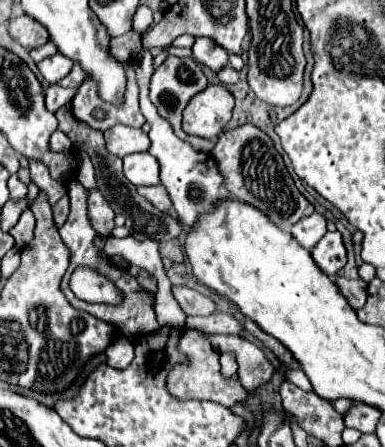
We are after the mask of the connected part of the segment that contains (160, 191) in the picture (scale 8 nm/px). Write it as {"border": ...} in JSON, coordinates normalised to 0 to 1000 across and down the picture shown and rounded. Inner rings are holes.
{"border":[[[405,412],[405,416],[364,416],[358,421],[358,434],[369,434],[374,443],[384,443],[421,474],[442,474],[447,470],[447,452],[442,452],[442,443],[431,434],[431,421],[421,412]]]}

